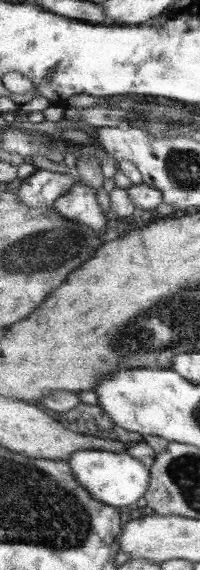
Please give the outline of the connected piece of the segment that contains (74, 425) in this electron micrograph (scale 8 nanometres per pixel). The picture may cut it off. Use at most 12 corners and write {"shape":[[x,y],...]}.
{"shape":[[80,402],[51,416],[84,436],[139,438],[99,407]]}

